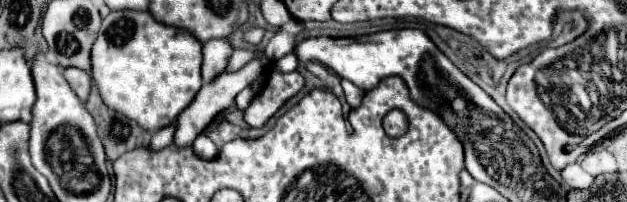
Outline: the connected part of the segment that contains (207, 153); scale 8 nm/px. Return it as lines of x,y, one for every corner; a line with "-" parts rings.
200,134
200,136
194,140
194,150
196,150
196,154
198,154
200,158
204,158
204,160
214,158
216,152
218,152
216,144
210,142
210,138
208,138
206,134

